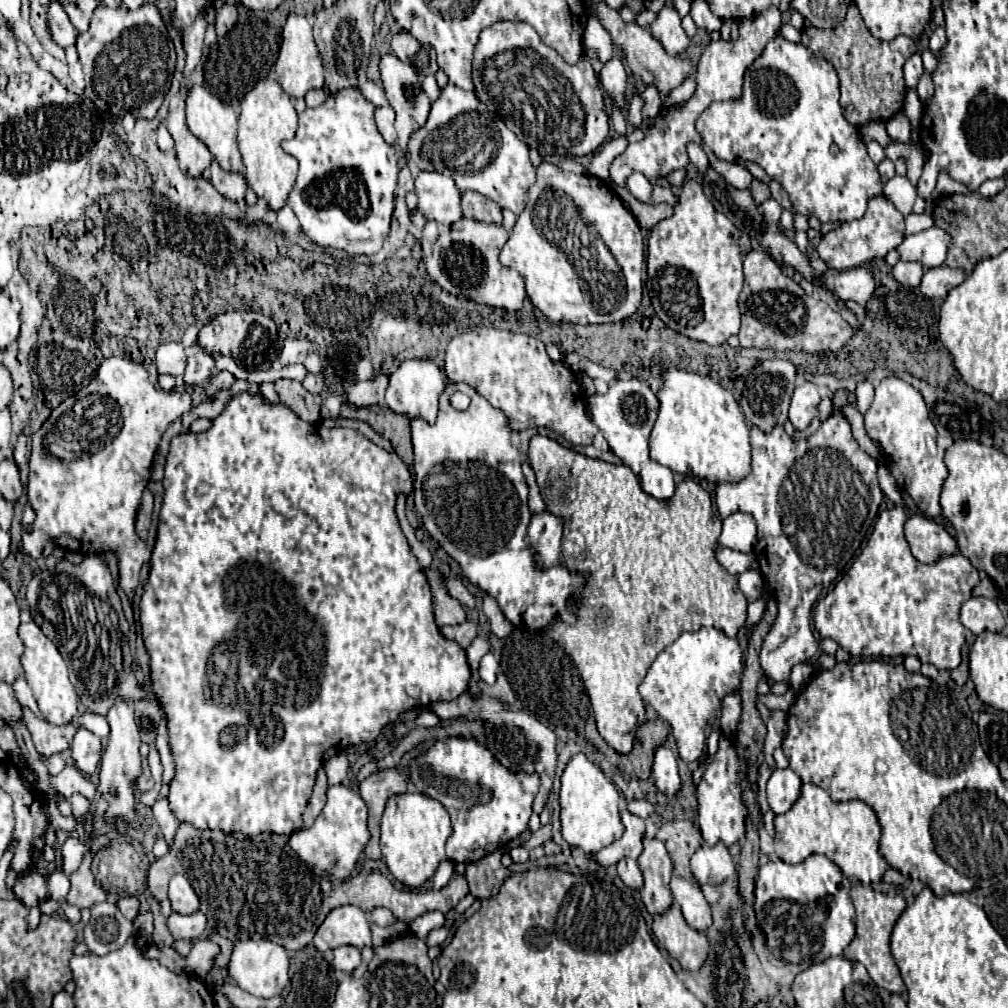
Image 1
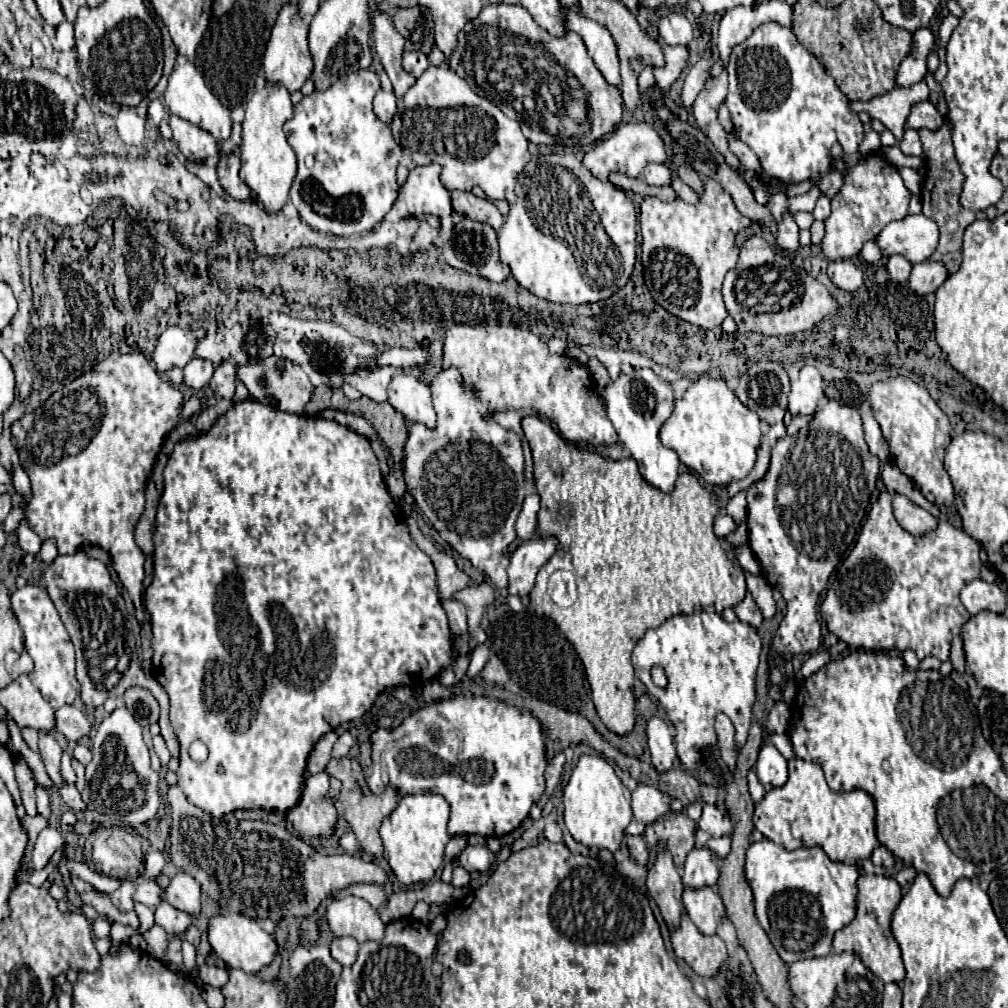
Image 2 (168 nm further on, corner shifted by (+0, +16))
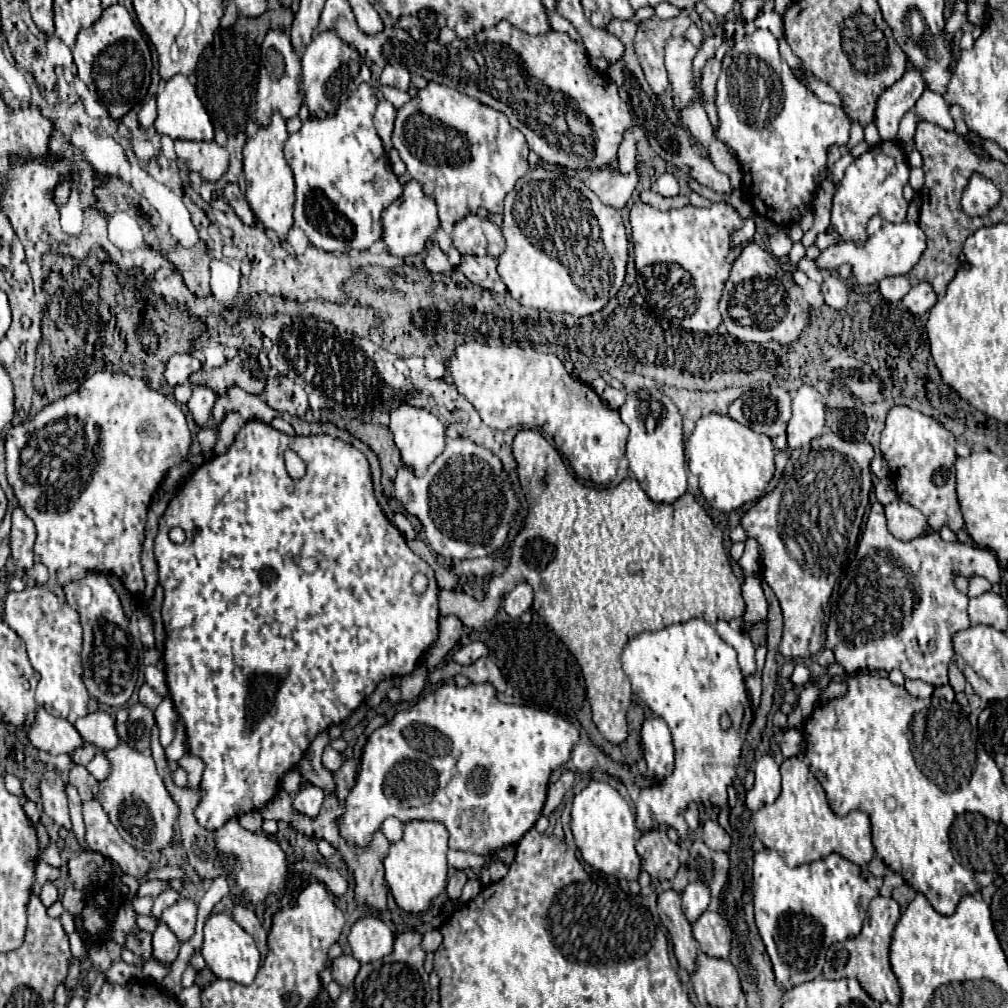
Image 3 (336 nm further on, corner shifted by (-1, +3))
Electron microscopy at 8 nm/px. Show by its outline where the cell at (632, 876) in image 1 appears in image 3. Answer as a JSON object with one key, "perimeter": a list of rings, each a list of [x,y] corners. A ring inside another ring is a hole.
{"perimeter":[[[647,831],[637,841],[637,853],[641,857],[641,867],[653,879],[673,879],[679,867],[679,845],[669,841],[665,831]]]}

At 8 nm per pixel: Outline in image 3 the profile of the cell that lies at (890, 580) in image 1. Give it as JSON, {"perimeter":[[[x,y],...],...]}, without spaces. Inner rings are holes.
{"perimeter":[[[873,503],[855,559],[849,563],[845,577],[841,579],[839,593],[833,603],[833,613],[827,625],[827,643],[833,643],[831,649],[837,663],[843,665],[847,673],[901,669],[907,679],[923,679],[927,683],[933,683],[935,687],[947,683],[947,667],[955,655],[953,635],[969,627],[969,597],[957,591],[957,575],[963,575],[967,579],[979,575],[991,581],[999,581],[997,559],[987,549],[971,547],[959,541],[947,543],[935,533],[931,533],[931,537],[923,535],[911,541],[899,541],[887,529],[883,505]]]}

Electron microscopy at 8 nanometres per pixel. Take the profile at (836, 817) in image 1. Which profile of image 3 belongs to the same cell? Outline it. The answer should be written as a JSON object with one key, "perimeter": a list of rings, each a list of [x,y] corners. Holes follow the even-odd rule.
{"perimeter":[[[797,757],[785,759],[781,765],[781,777],[783,791],[777,801],[755,813],[755,835],[761,839],[761,843],[767,849],[775,849],[789,867],[811,863],[831,853],[839,853],[859,867],[869,865],[875,851],[871,843],[871,821],[867,813],[851,811],[845,817],[837,817],[827,803],[821,783]]]}

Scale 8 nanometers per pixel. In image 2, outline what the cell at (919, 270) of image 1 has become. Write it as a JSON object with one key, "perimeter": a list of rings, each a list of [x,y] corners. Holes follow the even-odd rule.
{"perimeter":[[[890,256],[886,270],[894,282],[906,282],[912,270],[912,264],[904,256]]]}

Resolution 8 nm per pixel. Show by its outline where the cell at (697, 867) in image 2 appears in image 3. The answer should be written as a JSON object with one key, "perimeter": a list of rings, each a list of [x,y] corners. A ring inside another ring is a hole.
{"perimeter":[[[693,881],[685,887],[683,895],[683,911],[687,919],[693,923],[707,907],[709,907],[709,889],[703,885],[703,881]]]}

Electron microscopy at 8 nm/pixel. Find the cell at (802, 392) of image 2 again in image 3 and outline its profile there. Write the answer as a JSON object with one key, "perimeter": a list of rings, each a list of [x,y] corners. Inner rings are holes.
{"perimeter":[[[803,385],[793,397],[793,415],[787,425],[789,447],[797,449],[826,429],[825,405],[821,393],[813,385]]]}

